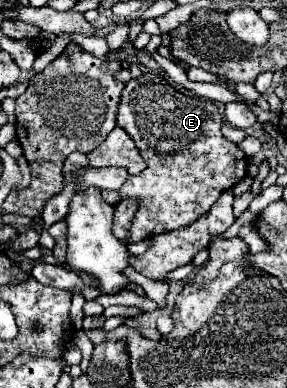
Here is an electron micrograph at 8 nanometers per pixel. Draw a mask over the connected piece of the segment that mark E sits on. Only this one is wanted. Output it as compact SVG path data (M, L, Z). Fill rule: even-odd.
M154 70L124 86L118 126L128 132L148 164L144 172L130 176L118 190L122 198L140 198L140 210L130 230L132 238L126 244L190 226L214 206L224 190L246 176L246 156L222 136L222 116L216 104L184 96Z

